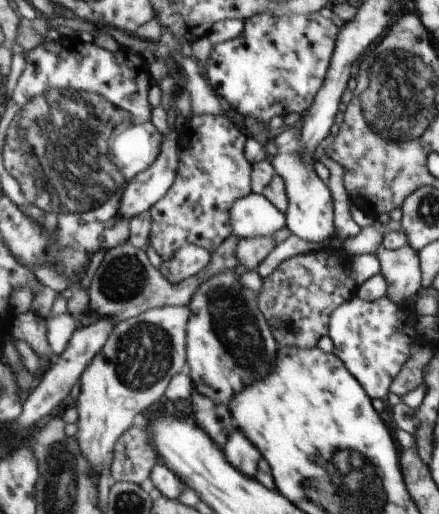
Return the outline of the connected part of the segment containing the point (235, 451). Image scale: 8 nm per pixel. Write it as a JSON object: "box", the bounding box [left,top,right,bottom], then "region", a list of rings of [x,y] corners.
{"box":[224,431,262,477],"region":[[[232,431],[232,435],[228,437],[228,443],[224,445],[224,455],[226,461],[240,473],[244,473],[246,477],[254,477],[258,471],[258,463],[262,459],[260,451],[254,447],[254,443],[242,433],[242,431]]]}

